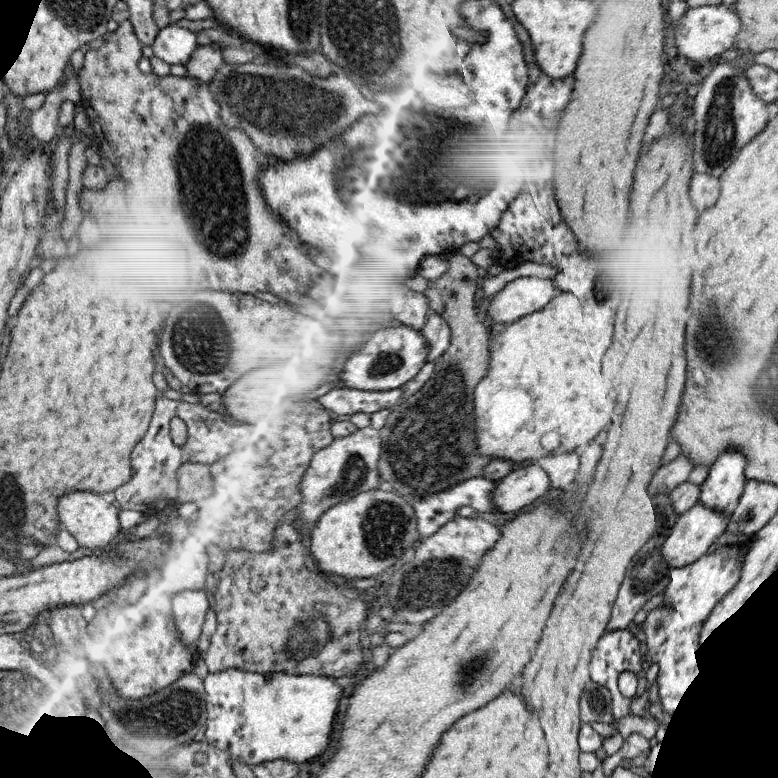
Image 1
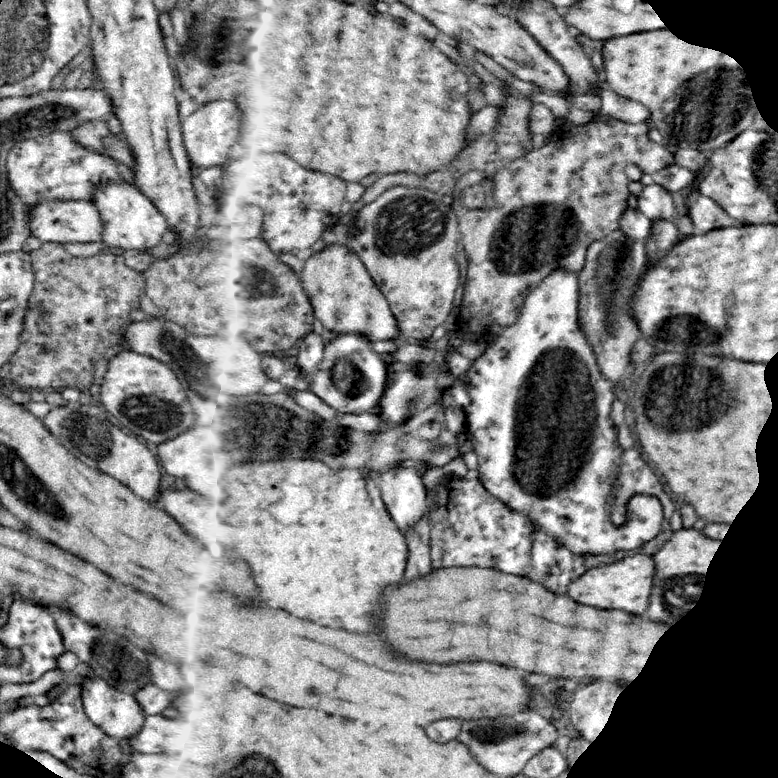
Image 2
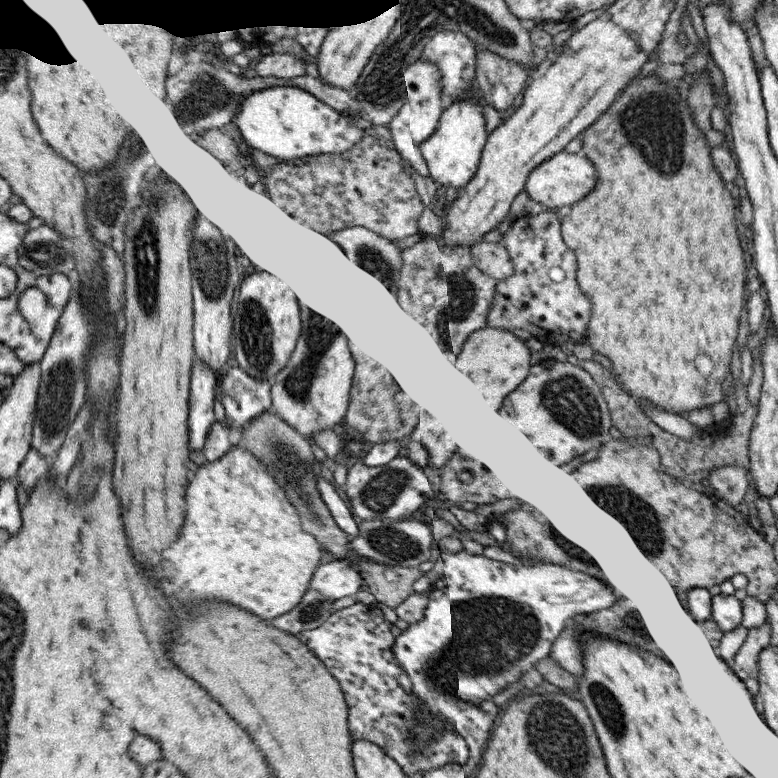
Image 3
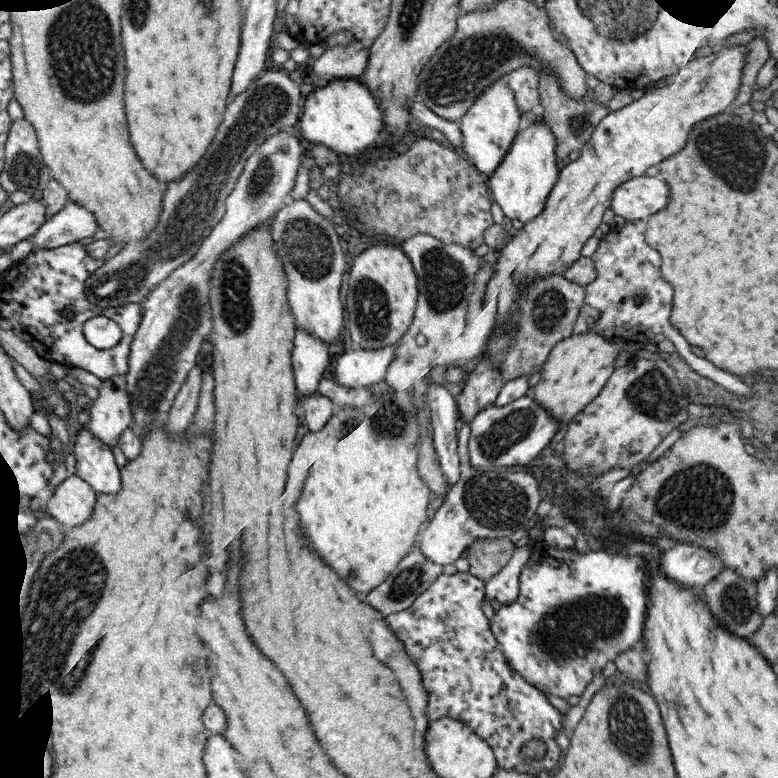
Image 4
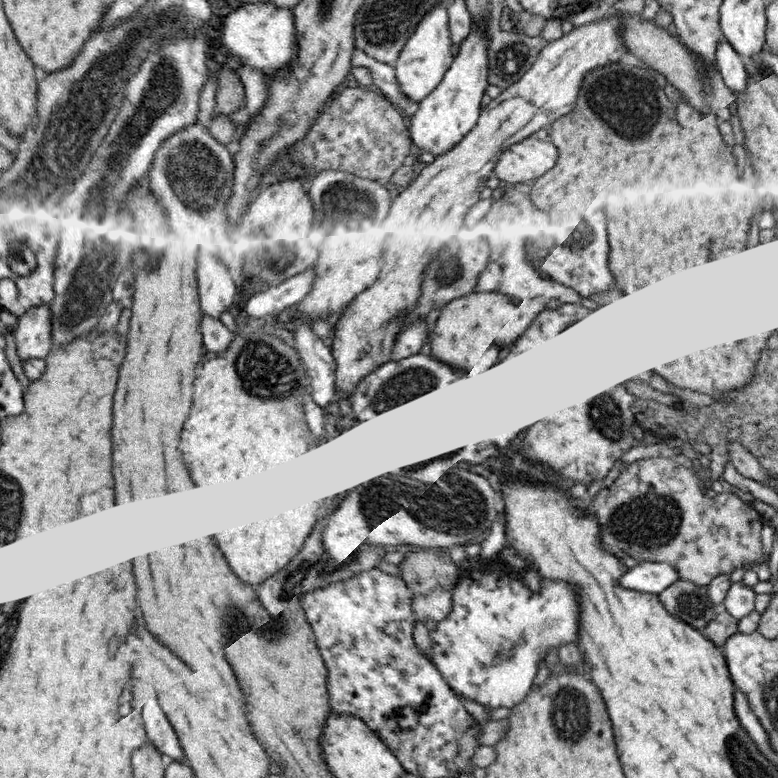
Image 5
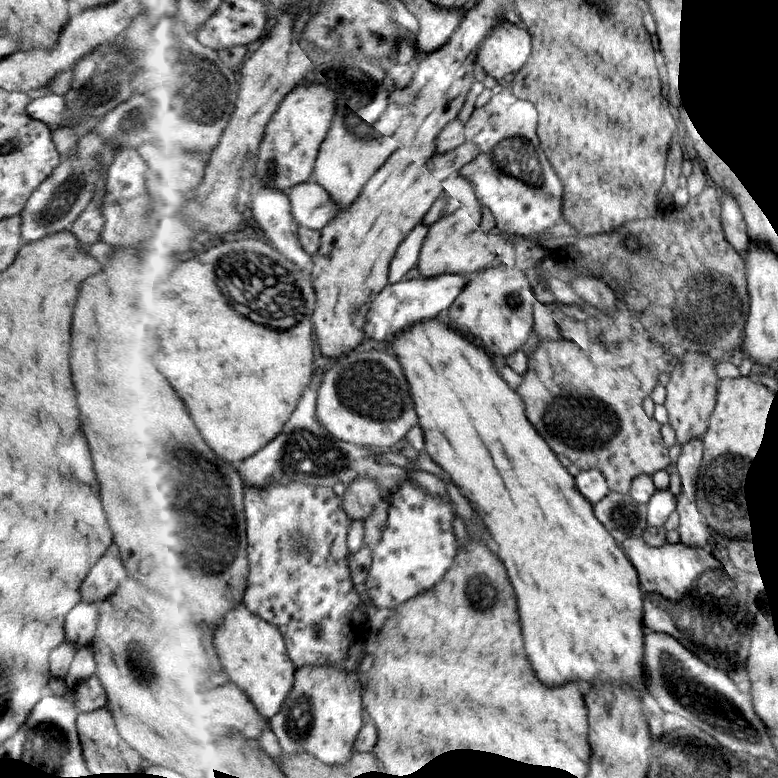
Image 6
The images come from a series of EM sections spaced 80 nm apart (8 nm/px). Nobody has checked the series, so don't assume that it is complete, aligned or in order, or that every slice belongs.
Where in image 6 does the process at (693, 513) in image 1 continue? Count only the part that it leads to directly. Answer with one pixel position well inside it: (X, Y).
(2, 243)

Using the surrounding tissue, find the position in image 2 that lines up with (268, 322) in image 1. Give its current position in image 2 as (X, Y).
(431, 293)

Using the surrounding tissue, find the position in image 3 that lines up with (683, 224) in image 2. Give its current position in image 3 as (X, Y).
(725, 651)

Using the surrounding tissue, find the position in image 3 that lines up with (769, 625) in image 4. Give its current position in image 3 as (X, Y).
(710, 620)

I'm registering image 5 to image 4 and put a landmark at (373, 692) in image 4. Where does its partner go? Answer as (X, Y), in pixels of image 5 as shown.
(283, 673)

